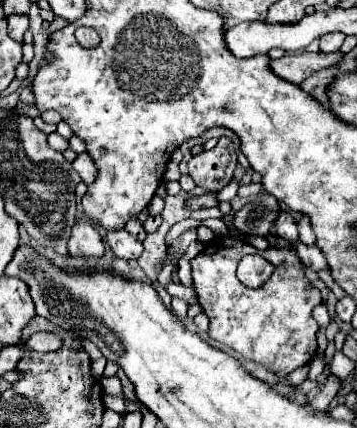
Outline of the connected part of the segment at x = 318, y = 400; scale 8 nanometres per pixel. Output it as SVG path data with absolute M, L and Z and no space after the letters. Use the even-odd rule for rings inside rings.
M329 376L327 378L327 384L323 386L317 386L315 390L311 390L307 394L307 404L317 410L317 412L327 412L329 408L329 402L337 396L337 390L341 386L341 380L337 376Z

